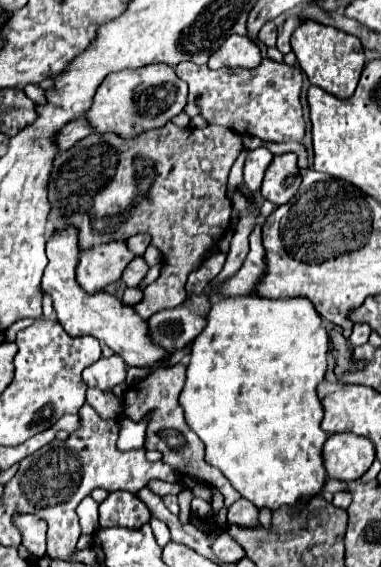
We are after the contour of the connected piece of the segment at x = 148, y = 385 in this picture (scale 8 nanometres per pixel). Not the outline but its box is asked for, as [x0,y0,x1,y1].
[122,364,240,524]

